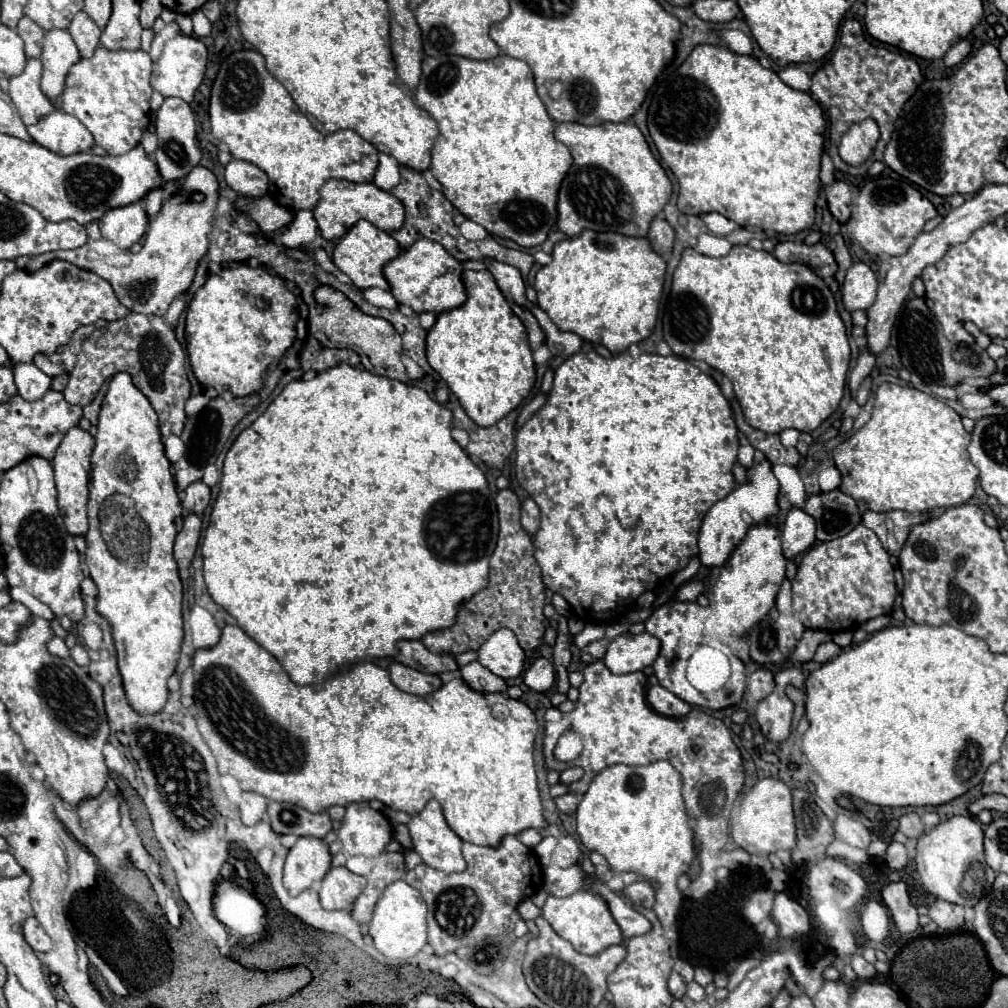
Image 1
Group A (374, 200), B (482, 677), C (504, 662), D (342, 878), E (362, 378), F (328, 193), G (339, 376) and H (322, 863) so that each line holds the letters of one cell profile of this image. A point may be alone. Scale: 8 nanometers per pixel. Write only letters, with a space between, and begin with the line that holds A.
A F
B
C
D
E G
H

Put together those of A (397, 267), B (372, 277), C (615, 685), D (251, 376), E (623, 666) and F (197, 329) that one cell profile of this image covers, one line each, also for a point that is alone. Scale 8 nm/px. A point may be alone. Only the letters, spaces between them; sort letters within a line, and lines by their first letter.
A
B
C
D F
E

